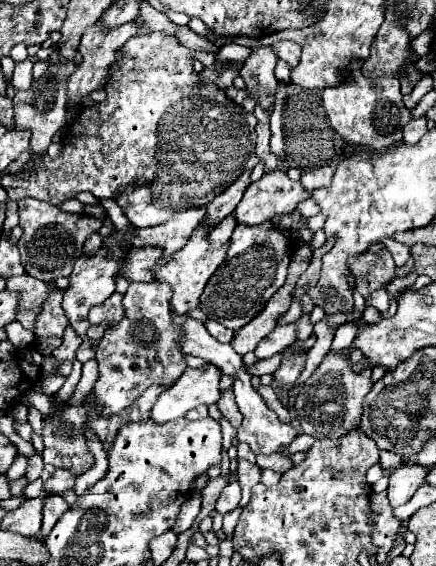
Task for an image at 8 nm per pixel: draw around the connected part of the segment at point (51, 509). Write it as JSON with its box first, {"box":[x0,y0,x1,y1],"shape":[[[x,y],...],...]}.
{"box":[41,495,69,537],"shape":[[[49,495],[43,499],[43,525],[41,525],[41,533],[47,537],[51,533],[51,529],[55,527],[55,523],[59,521],[59,517],[69,509],[67,501],[61,495]]]}

